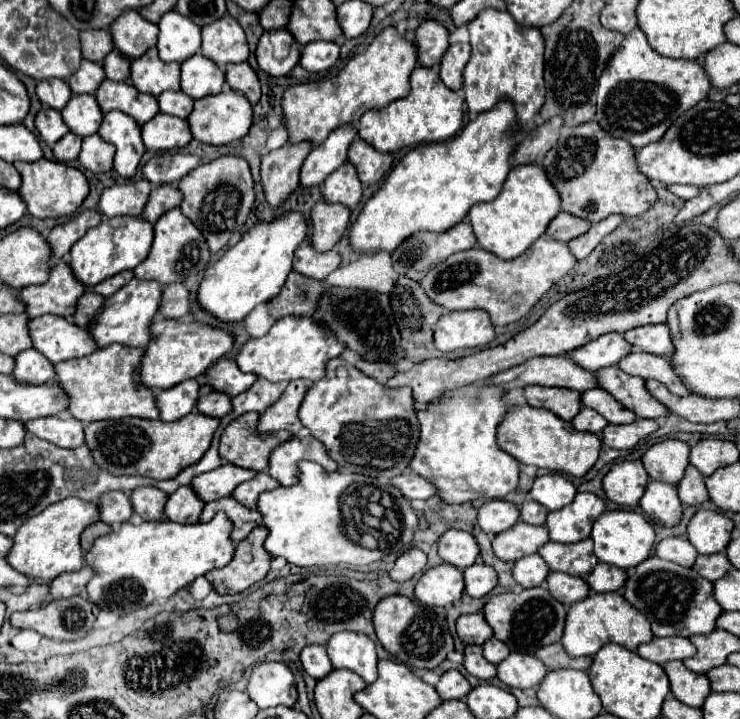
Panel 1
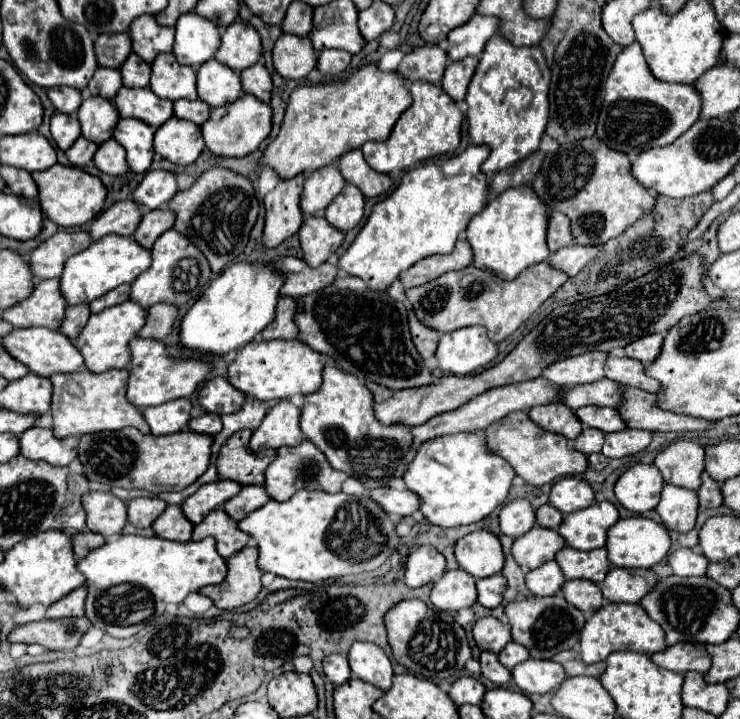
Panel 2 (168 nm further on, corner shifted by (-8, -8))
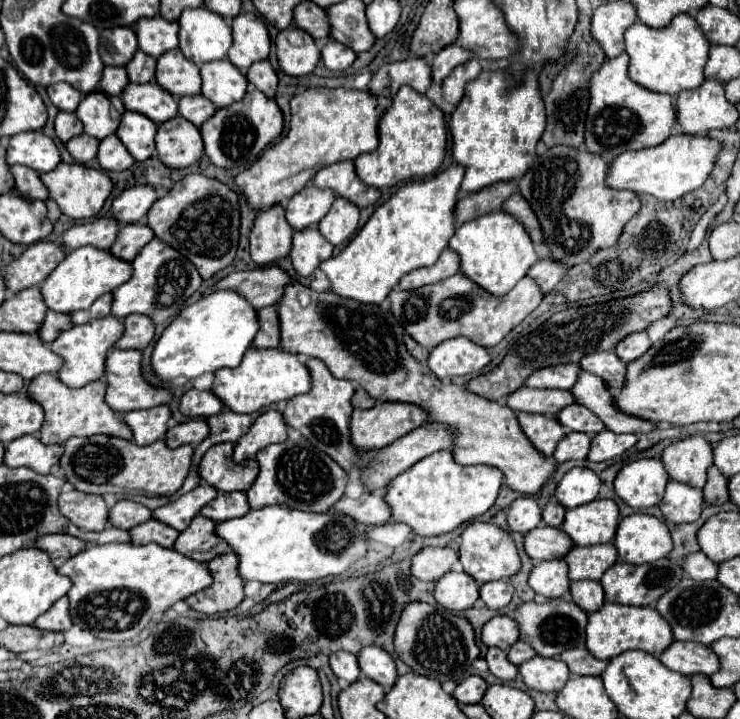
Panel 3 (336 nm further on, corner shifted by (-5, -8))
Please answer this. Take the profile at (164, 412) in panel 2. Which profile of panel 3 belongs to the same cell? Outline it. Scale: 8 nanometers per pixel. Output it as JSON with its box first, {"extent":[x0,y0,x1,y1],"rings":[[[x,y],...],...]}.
{"extent":[123,405,171,445],"rings":[[[167,405],[143,411],[129,411],[123,415],[123,421],[133,429],[133,441],[137,445],[149,445],[153,441],[165,439],[169,419],[171,409]]]}

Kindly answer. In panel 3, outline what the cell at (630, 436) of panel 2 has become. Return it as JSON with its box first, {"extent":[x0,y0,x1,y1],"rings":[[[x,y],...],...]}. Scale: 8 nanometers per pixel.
{"extent":[589,429,637,461],"rings":[[[605,429],[597,435],[593,435],[591,439],[591,451],[589,451],[589,461],[607,461],[607,459],[613,459],[621,453],[625,453],[629,447],[633,447],[637,443],[637,435],[631,435],[631,433],[621,433],[621,435],[615,435],[613,431]]]}

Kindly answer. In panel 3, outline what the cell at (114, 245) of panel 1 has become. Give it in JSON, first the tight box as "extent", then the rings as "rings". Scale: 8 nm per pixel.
{"extent":[41,245,133,313],"rings":[[[87,245],[71,251],[53,269],[53,273],[41,285],[41,293],[49,309],[59,313],[73,313],[77,309],[89,309],[93,301],[97,301],[101,295],[109,291],[115,291],[119,285],[129,281],[131,275],[133,275],[133,265],[129,261],[109,253],[107,249],[93,249],[93,245]]]}

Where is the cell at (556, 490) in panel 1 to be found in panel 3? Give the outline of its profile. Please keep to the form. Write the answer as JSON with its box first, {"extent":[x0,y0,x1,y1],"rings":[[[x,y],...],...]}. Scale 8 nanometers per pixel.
{"extent":[555,467,599,509],"rings":[[[575,467],[559,481],[555,489],[557,501],[565,509],[573,509],[597,499],[599,493],[599,475],[587,467]]]}

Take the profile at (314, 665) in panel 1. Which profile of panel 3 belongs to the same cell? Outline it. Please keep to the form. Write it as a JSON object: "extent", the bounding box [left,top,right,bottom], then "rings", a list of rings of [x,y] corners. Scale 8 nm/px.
{"extent":[329,651,361,683],"rings":[[[337,651],[329,657],[331,669],[335,673],[335,677],[343,683],[353,683],[361,677],[361,669],[357,665],[357,657],[353,653],[347,651]]]}

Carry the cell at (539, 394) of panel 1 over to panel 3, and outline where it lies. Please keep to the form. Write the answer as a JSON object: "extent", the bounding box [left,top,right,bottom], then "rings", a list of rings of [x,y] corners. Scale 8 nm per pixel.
{"extent":[517,413,565,457],"rings":[[[519,413],[517,419],[529,441],[547,457],[553,455],[557,443],[565,437],[565,431],[561,429],[559,421],[555,421],[555,417],[543,417],[537,413]]]}

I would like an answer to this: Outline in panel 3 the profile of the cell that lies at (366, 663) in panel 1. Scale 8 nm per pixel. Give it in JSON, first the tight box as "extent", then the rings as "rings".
{"extent":[357,645,397,691],"rings":[[[373,645],[363,647],[357,653],[357,661],[359,661],[359,669],[365,677],[373,679],[375,683],[379,683],[381,687],[385,687],[385,691],[389,691],[397,679],[397,671],[395,671],[395,663],[393,657],[389,653],[385,653],[385,649],[377,649]]]}

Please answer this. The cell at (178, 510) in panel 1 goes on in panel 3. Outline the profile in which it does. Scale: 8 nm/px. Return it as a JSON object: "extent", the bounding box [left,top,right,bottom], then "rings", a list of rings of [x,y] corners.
{"extent":[131,519,179,547],"rings":[[[149,519],[137,527],[133,527],[131,531],[131,541],[137,545],[145,545],[145,543],[159,543],[165,547],[173,547],[173,541],[179,537],[179,531],[157,521],[157,519]]]}

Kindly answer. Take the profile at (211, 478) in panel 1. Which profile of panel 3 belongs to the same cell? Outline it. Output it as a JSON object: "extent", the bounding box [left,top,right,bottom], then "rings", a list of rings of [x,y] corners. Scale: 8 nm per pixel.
{"extent":[153,485,217,531],"rings":[[[197,485],[193,491],[181,495],[179,499],[159,507],[153,511],[153,517],[163,521],[165,525],[173,525],[179,531],[185,531],[195,515],[199,515],[201,507],[217,497],[217,489],[211,485]]]}

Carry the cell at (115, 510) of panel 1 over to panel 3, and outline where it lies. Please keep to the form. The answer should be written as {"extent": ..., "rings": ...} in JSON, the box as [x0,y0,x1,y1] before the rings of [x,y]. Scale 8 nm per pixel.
{"extent":[59,489,109,531],"rings":[[[77,489],[61,493],[59,509],[73,525],[85,531],[103,531],[109,523],[109,507],[101,495],[81,493]]]}

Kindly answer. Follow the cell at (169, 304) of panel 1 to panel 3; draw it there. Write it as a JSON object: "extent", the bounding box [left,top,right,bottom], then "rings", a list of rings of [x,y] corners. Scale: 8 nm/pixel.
{"extent":[115,313,155,349],"rings":[[[133,313],[125,317],[125,333],[115,343],[117,349],[145,349],[155,337],[155,323],[153,319]]]}

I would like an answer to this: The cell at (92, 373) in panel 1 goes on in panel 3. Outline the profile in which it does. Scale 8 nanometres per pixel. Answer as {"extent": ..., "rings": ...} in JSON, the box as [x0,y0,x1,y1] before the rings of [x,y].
{"extent":[27,373,133,445],"rings":[[[43,373],[43,375],[35,377],[33,381],[29,381],[27,391],[45,409],[45,421],[39,431],[39,439],[47,445],[49,443],[65,443],[69,437],[89,437],[89,435],[97,435],[97,433],[115,435],[121,439],[133,439],[133,431],[129,429],[129,425],[125,425],[121,415],[115,413],[105,403],[107,383],[101,379],[87,383],[85,387],[73,389],[73,387],[67,387],[63,381],[59,381],[57,375]]]}

